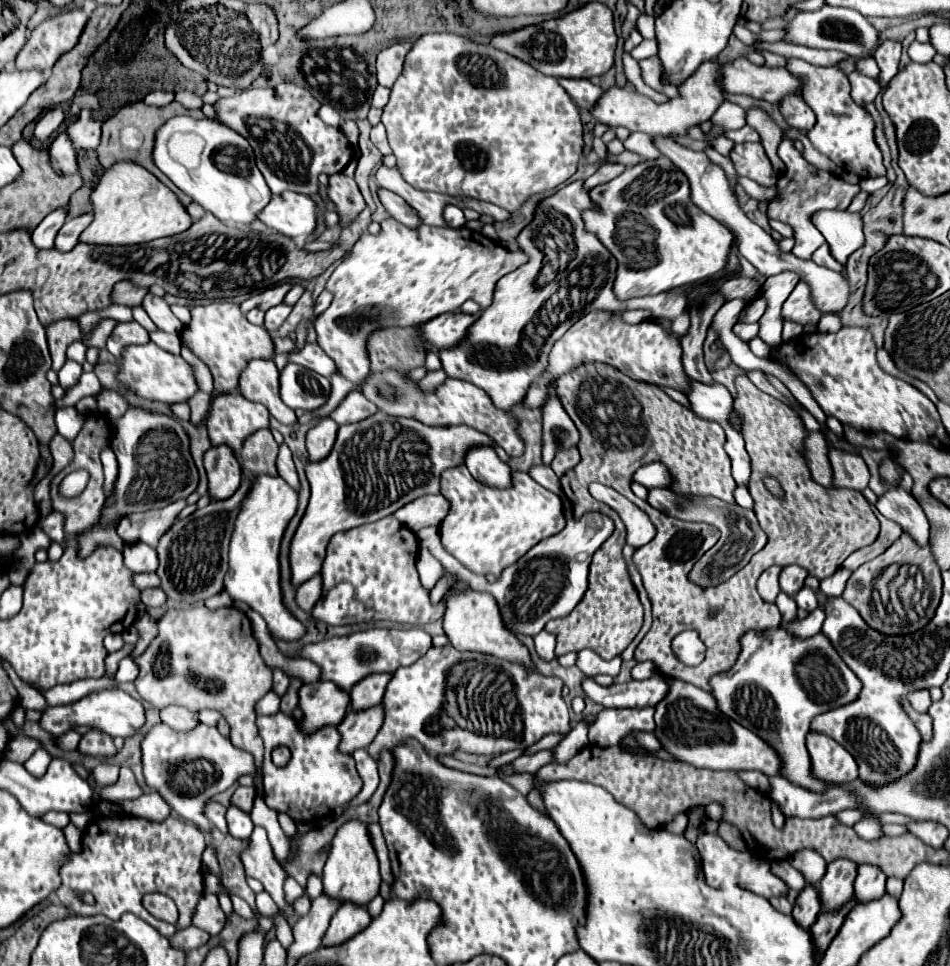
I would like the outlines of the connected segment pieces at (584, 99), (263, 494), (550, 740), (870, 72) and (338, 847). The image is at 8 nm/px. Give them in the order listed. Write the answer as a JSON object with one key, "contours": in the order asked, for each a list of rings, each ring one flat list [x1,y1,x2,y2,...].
{"contours":[[[558,79,558,83,566,89,566,93,574,99,574,103,580,107,580,109,590,109,598,95,602,95,602,89,594,83,590,83,588,79]],[[258,475,240,503,234,533,230,539,230,569,224,577,224,589,234,601,248,603,264,617,274,637,294,641,304,635,304,627,282,605,278,549,282,533,298,507,298,493,280,475]],[[546,735,544,739,540,739,540,741,538,741,538,743,534,743,532,747,528,747,524,753,526,753,526,755,530,755,530,753,538,753,538,751,542,751,542,749,552,749,560,739,562,739,560,735]],[[872,57,858,59,856,61,856,71,866,75,866,77,878,77,878,65,876,65,876,61]],[[348,821,344,823,334,841,332,849,328,853,324,873,322,873,322,883,324,883,324,895,340,901,340,903,352,903,358,907,368,905,380,891,380,871,378,871,378,857,376,851,370,843,370,835,364,823,360,821]]]}

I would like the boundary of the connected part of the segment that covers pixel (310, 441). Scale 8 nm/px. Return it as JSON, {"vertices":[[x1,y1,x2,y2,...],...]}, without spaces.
{"vertices":[[324,417,318,425,314,425,306,433,306,451,308,451,310,463,316,463,330,453,336,439,336,431,338,431,338,425,332,419]]}

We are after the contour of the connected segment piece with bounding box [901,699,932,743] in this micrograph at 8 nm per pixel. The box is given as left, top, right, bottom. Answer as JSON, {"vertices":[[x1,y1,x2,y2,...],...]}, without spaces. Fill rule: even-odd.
{"vertices":[[903,699,901,703,906,713,908,713,908,717,914,721,916,729,920,731,922,739,924,739,926,743,932,741,932,719,930,719,930,715,920,715,920,713,916,713,906,699]]}

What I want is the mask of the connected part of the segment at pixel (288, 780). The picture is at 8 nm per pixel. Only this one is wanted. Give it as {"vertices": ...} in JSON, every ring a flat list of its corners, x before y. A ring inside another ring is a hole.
{"vertices":[[282,711,258,717,256,725,264,741,264,801,270,809,290,815,294,823,318,823,332,815,336,807,360,793,362,779,352,755,338,753,340,735,336,729,324,727,312,735,304,735,300,733,296,719],[278,745,286,745,292,753,284,767,276,767,272,763,272,751]]}

